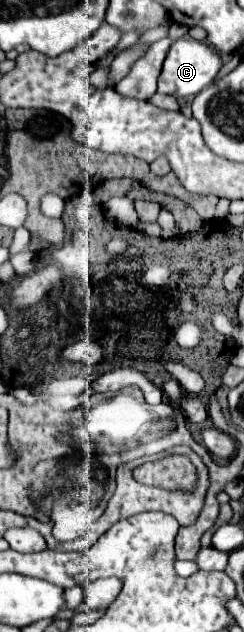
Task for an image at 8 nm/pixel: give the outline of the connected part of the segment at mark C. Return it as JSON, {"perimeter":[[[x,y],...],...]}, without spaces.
{"perimeter":[[[176,40],[170,46],[168,56],[164,60],[164,66],[162,66],[162,72],[160,72],[160,78],[158,78],[158,92],[174,96],[174,98],[196,96],[200,90],[204,90],[206,86],[212,84],[216,72],[220,70],[220,64],[222,64],[220,56],[206,42],[198,42],[198,40]]]}

